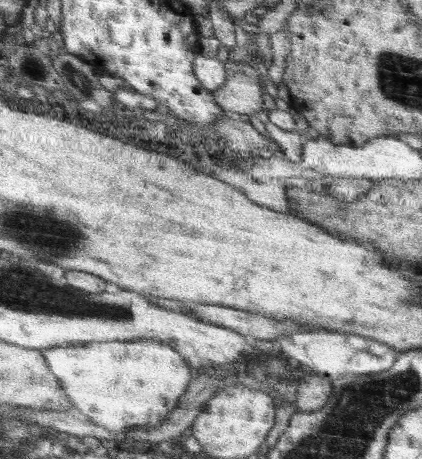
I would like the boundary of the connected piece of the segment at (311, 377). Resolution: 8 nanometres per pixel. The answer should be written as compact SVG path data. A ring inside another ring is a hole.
M305 370L305 375L300 378L295 392L295 406L298 411L312 412L325 406L329 400L329 396L333 392L333 383L328 377L322 377L320 375L311 374Z

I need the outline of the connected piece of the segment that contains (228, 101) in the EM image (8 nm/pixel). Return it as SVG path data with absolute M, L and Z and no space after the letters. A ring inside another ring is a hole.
M234 60L227 62L228 80L226 84L215 90L214 96L217 97L217 102L232 116L248 115L255 116L259 110L264 108L262 101L262 82L254 83L246 82L246 78L242 78L240 82L234 78L234 66L239 63Z

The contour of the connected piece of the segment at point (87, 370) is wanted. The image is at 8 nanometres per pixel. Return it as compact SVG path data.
M162 340L94 342L43 349L43 352L75 406L112 432L161 427L181 406L192 384L192 364L172 344Z

